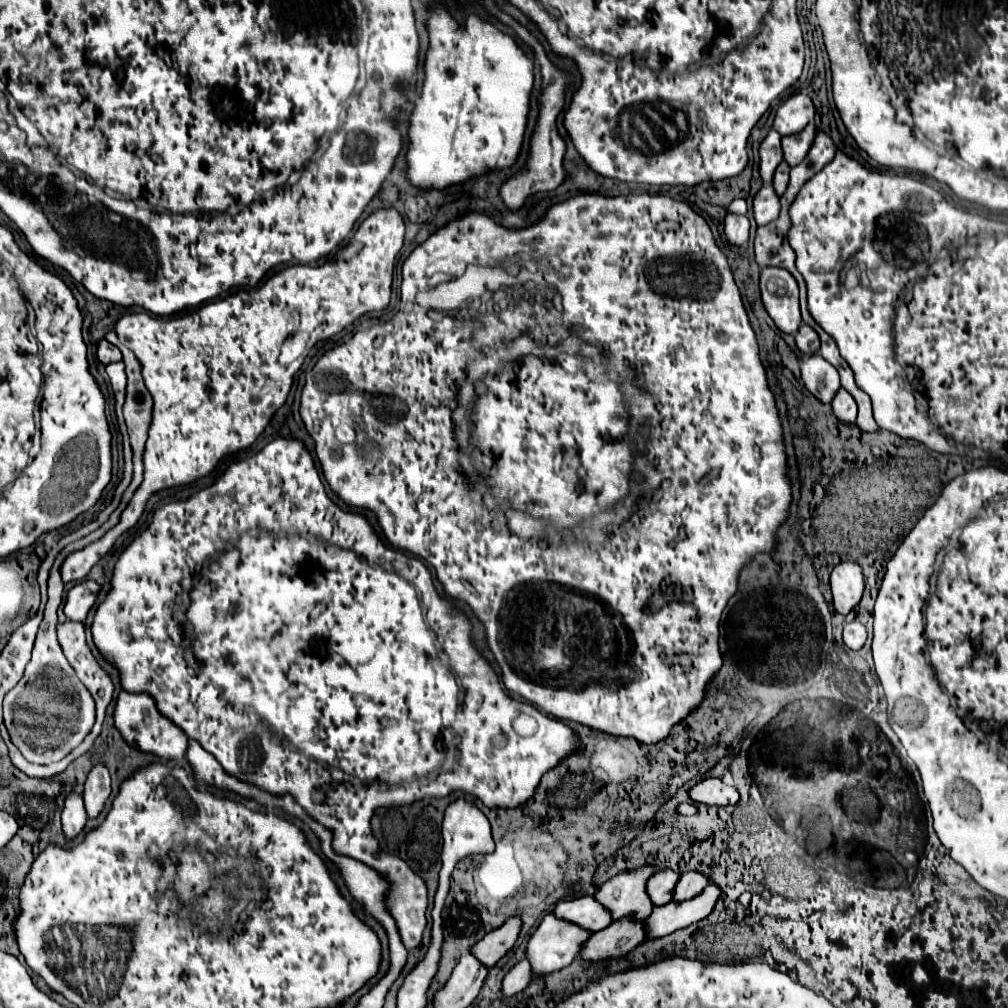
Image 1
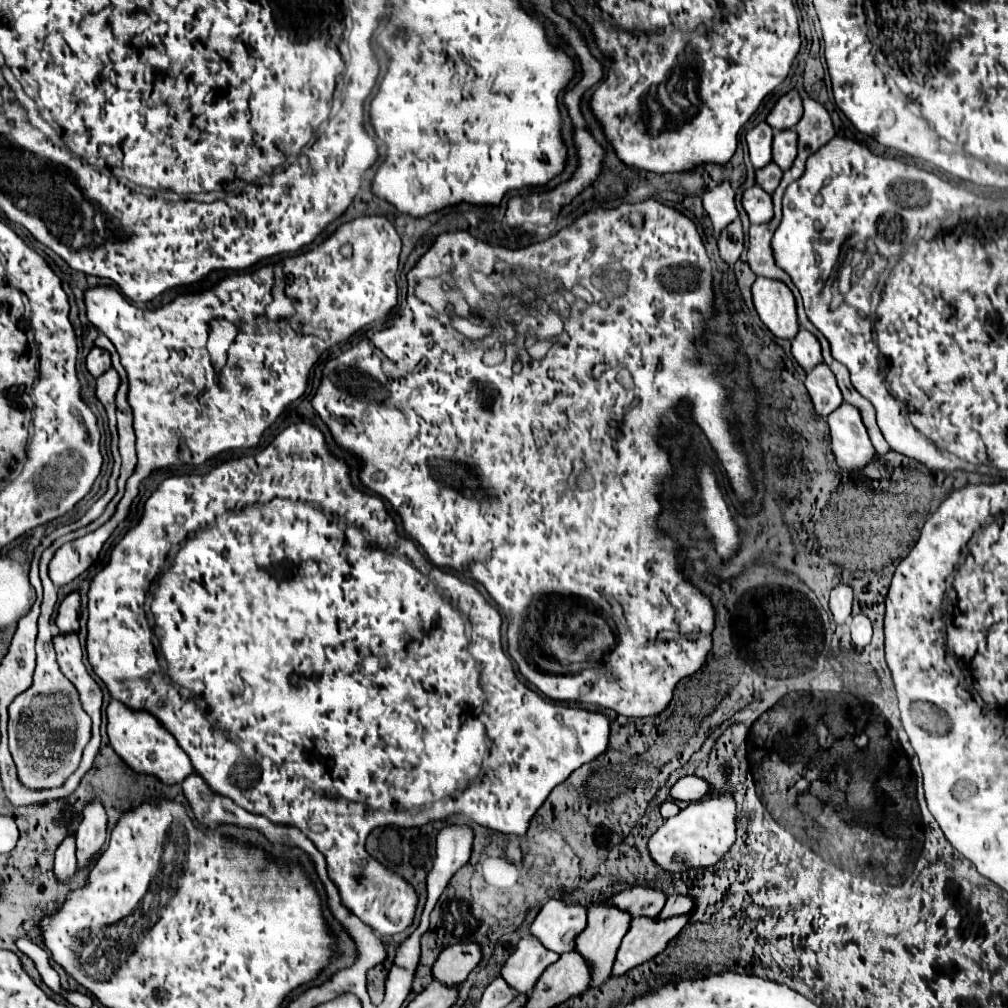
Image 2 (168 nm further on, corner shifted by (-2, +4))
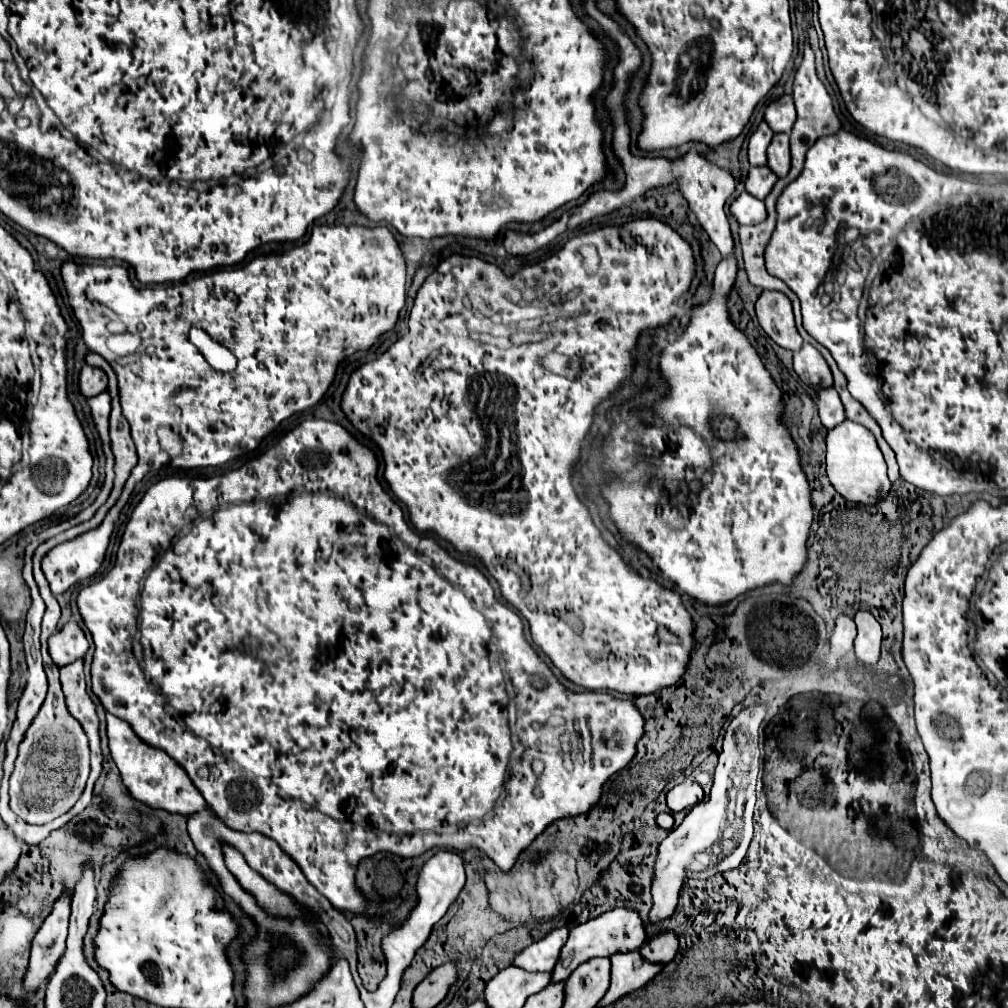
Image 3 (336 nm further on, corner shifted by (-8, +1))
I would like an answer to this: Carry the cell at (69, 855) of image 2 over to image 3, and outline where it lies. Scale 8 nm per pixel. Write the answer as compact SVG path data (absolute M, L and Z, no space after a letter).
M64 895L56 901L54 911L46 917L38 935L32 941L28 971L22 979L22 989L36 993L40 985L54 973L62 953L64 941L68 935L68 917L70 917L70 895Z

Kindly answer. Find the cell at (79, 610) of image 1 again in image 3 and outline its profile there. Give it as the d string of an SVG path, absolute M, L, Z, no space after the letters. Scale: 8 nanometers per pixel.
M68 621L60 631L48 639L50 657L56 667L66 667L78 659L84 659L88 651L88 641L76 621Z

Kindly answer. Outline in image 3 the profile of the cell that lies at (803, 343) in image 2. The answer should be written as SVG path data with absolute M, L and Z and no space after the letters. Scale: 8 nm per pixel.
M804 343L804 347L794 353L794 371L802 379L802 383L816 389L826 389L834 383L828 363L810 343Z

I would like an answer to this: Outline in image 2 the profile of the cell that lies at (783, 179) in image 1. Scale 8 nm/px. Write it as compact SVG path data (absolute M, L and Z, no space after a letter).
M774 162L764 166L762 170L756 170L756 184L762 186L768 194L772 194L778 188L780 180L782 180L782 170Z

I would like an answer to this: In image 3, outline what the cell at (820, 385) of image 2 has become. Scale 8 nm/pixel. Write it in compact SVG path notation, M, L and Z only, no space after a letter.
M822 389L818 395L818 411L820 411L820 421L826 429L834 429L840 425L844 417L844 407L840 405L840 397L836 397L834 389Z

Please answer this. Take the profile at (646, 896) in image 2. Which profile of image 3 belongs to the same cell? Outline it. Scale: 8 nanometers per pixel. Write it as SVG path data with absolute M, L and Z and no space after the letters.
M612 909L612 911L606 911L604 915L596 917L596 919L590 919L574 929L570 929L570 937L566 941L566 945L562 947L560 951L560 959L556 963L556 967L552 969L552 979L550 983L562 983L570 977L570 973L580 965L580 963L586 963L594 957L612 957L614 953L626 953L626 951L636 951L640 949L640 945L644 943L646 939L646 931L644 931L644 925L638 917L636 911L632 909Z

